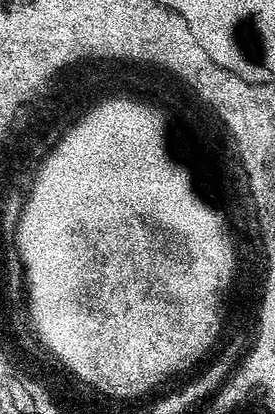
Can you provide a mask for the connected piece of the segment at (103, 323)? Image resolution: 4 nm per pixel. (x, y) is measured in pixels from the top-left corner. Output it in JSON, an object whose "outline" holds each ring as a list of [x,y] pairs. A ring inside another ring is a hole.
{"outline":[[[118,97],[115,101],[101,100],[89,106],[67,128],[66,132],[62,134],[60,143],[56,143],[56,147],[52,149],[52,155],[46,160],[46,166],[40,167],[40,172],[42,172],[42,177],[36,179],[38,185],[32,186],[34,193],[25,198],[24,207],[18,213],[18,225],[22,228],[20,235],[22,237],[22,242],[20,242],[22,262],[20,264],[30,276],[28,295],[34,301],[34,326],[32,329],[33,332],[38,332],[39,339],[37,338],[37,340],[41,342],[44,349],[54,349],[54,353],[58,353],[58,357],[65,359],[66,365],[74,365],[74,369],[78,369],[78,373],[82,373],[82,377],[86,377],[86,381],[94,381],[95,387],[108,395],[110,393],[136,395],[138,389],[148,391],[150,385],[162,383],[164,379],[181,375],[182,365],[190,365],[190,361],[194,361],[194,357],[198,357],[198,353],[202,353],[202,349],[206,349],[206,345],[210,345],[210,341],[214,341],[214,333],[218,333],[218,305],[222,302],[222,289],[226,289],[226,280],[230,278],[230,245],[226,245],[226,233],[222,233],[222,225],[218,225],[218,217],[214,217],[214,213],[210,213],[210,209],[206,209],[206,205],[202,205],[202,201],[198,201],[198,197],[194,197],[193,191],[190,190],[190,181],[186,181],[186,173],[182,173],[182,169],[178,169],[178,165],[174,165],[174,161],[170,161],[170,153],[166,153],[166,140],[162,137],[162,121],[158,121],[158,116],[152,111],[152,107],[144,107],[144,103],[126,101],[123,97]]]}

